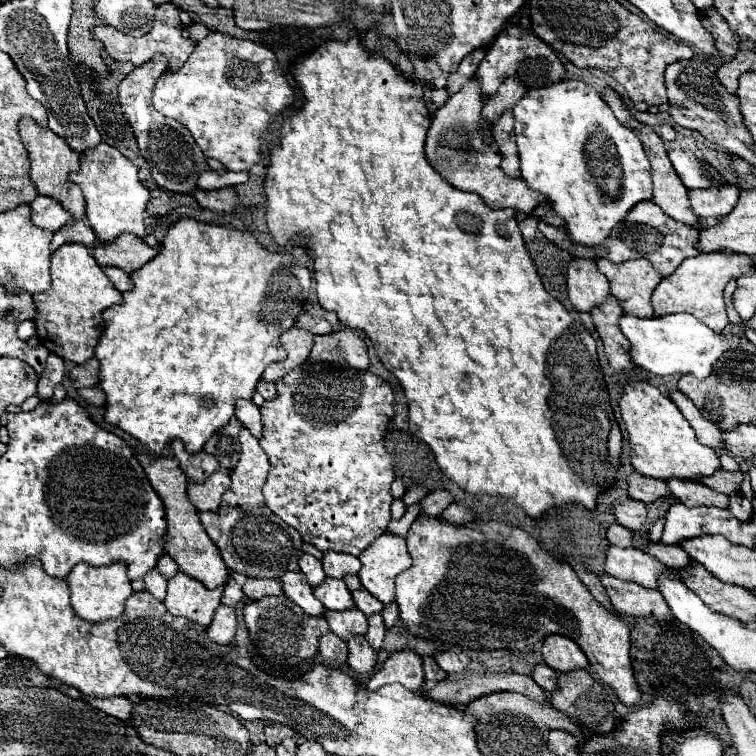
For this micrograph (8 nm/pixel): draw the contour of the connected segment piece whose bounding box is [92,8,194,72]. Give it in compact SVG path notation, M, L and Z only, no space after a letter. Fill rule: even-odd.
M156 8L156 16L154 16L154 26L152 30L146 34L146 36L140 36L140 38L132 38L132 36L126 36L118 30L110 30L108 26L96 26L92 30L92 34L96 36L96 40L100 40L106 48L106 52L114 58L114 60L126 60L126 62L132 62L134 66L142 66L146 64L148 60L152 60L152 56L156 54L162 54L168 58L168 68L166 72L174 72L176 68L180 68L186 58L190 56L190 52L194 50L194 44L192 40L186 40L182 36L184 32L184 26L180 22L180 12L178 8Z

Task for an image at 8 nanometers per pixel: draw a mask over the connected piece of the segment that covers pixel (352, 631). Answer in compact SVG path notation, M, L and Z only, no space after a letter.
M358 608L344 612L326 612L324 618L328 620L330 630L342 640L350 640L352 636L364 636L366 632L366 618Z

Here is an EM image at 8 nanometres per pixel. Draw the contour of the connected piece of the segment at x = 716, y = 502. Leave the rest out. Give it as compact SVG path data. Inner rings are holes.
M670 480L668 482L670 492L688 508L692 506L716 506L716 508L728 508L728 496L720 494L712 488L708 488L702 482L688 482L688 480Z

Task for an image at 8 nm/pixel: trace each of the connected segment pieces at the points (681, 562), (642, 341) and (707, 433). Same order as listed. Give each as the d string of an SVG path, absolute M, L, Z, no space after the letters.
M658 542L658 544L650 544L648 552L668 568L676 568L676 570L694 562L684 550L680 550L680 546L664 546Z
M624 314L620 330L632 344L632 360L640 368L658 376L694 374L698 380L706 380L722 354L740 348L740 338L736 334L706 328L706 324L696 320L692 314L668 314L660 318L636 318L634 314Z
M672 392L670 398L672 398L672 402L680 408L680 412L682 412L684 418L690 422L690 426L694 428L694 432L696 432L700 444L706 444L706 446L710 446L710 448L714 448L714 450L724 450L722 432L720 432L712 422L708 422L708 420L700 414L700 410L698 410L684 394Z

